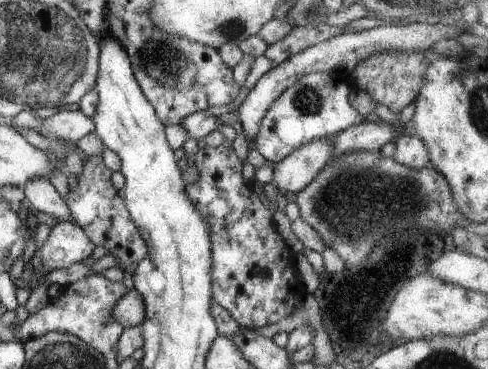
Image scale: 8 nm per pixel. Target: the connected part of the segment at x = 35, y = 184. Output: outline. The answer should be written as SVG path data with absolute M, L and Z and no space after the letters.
M45 178L31 180L23 186L23 190L25 198L29 199L30 206L33 206L38 212L47 212L57 220L73 223L73 216L67 204L49 180Z

